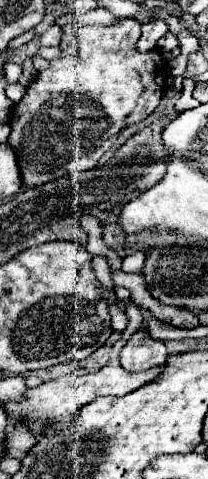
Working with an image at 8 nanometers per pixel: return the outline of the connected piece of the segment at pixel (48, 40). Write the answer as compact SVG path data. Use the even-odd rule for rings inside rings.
M58 24L50 26L42 36L40 36L40 42L42 46L58 46L62 40L62 28Z

